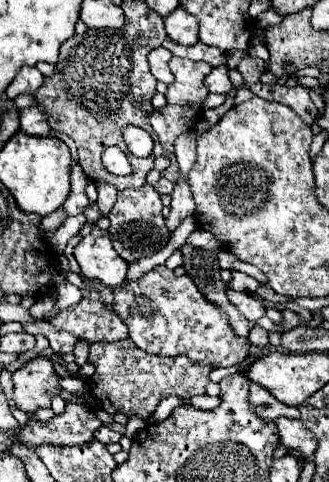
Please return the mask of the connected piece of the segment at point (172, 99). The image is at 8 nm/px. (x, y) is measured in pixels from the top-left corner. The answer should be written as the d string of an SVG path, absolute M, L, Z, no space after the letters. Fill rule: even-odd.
M173 56L173 58L169 60L169 68L171 68L171 72L173 72L173 76L175 76L175 82L169 86L169 90L167 90L167 94L165 94L167 106L161 108L161 110L155 110L155 112L151 114L151 126L153 126L155 134L159 136L161 146L163 146L167 152L173 152L173 142L175 142L175 138L177 138L179 134L183 134L185 130L191 130L193 124L199 120L197 116L201 116L201 112L203 112L201 102L203 102L203 98L209 94L209 92L205 90L205 86L203 86L203 80L205 80L205 76L207 76L213 68L211 68L209 64L205 64L205 62L193 62L193 60L189 60L189 58L177 58L177 56Z

